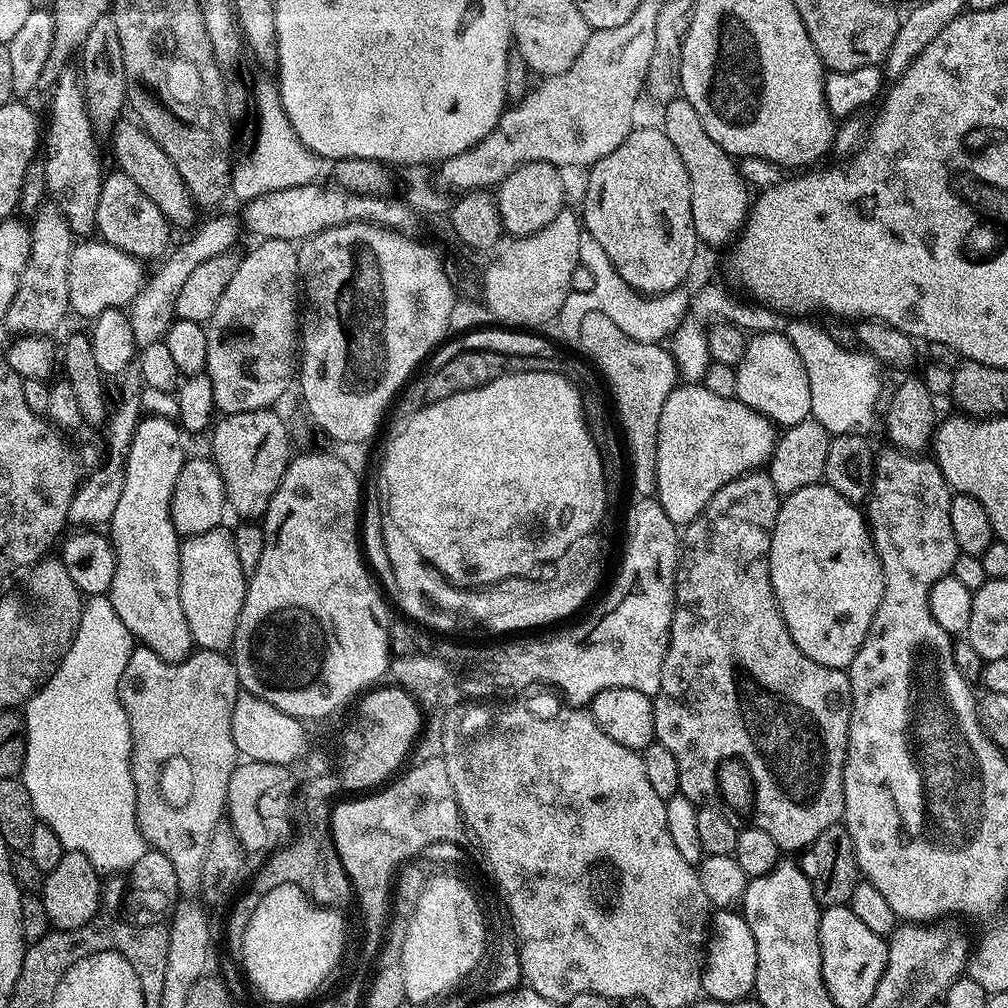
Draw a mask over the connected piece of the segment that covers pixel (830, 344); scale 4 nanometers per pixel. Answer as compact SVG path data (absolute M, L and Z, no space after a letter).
M796 318L786 329L786 335L794 350L798 350L802 366L806 366L806 378L810 378L811 419L820 423L832 436L871 433L871 428L878 424L876 404L882 394L881 365L866 351L839 345L819 323L807 324L804 320L807 319Z

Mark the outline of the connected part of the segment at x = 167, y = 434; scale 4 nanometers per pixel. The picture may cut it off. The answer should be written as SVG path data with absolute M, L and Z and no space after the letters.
M155 414L145 415L138 430L134 430L122 498L118 498L118 506L114 506L110 521L116 569L114 582L106 593L114 606L114 614L122 618L128 633L143 647L154 650L154 654L171 664L187 660L194 651L180 597L181 537L171 514L174 486L186 459L180 436L182 432L175 419Z

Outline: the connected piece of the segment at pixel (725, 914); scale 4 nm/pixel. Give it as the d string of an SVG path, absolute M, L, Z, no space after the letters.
M720 910L711 917L710 931L706 936L706 955L702 973L702 992L707 999L734 1002L753 995L756 987L756 971L758 970L758 946L754 946L754 934L750 934L750 926L743 915L736 910Z

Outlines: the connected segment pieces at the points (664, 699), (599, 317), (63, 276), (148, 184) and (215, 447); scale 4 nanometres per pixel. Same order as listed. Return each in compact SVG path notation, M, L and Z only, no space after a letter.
M753 470L726 482L714 498L690 522L682 532L680 565L676 568L676 605L672 611L672 625L668 635L666 658L662 662L662 686L654 697L654 730L656 740L678 761L679 795L690 798L697 806L721 808L740 822L750 822L751 827L766 830L774 842L778 842L781 853L793 854L808 848L830 826L841 823L844 818L844 763L848 757L848 731L852 713L852 687L847 671L831 668L806 658L794 642L790 630L780 613L776 595L770 582L770 538L774 522L778 518L781 493L776 491L774 482L767 471Z
M602 313L588 314L582 319L578 347L589 356L584 355L594 365L595 371L606 381L611 399L612 396L616 399L614 412L618 417L619 427L628 424L622 436L624 440L632 436L632 443L626 446L627 455L630 457L631 487L632 484L636 487L637 497L652 496L656 490L656 447L658 446L656 412L662 414L660 400L666 400L672 389L677 387L676 360L663 343L647 344L634 341L626 334L622 334L618 326Z
M45 202L37 209L34 216L30 220L30 258L26 262L26 270L22 274L22 278L18 282L18 294L14 294L14 302L10 302L10 310L6 310L6 318L2 322L3 327L8 327L12 334L52 334L52 331L59 326L64 320L64 315L69 315L70 309L68 306L68 271L70 270L70 254L74 247L74 233L68 220L64 217L64 211L57 208L55 203Z
M130 118L118 119L110 135L112 135L112 152L117 162L115 164L117 169L133 179L134 184L146 194L146 198L150 198L150 202L154 202L158 210L162 210L169 225L176 227L177 224L180 228L191 229L197 223L198 206L188 193L188 187L182 182L178 168L170 161L170 156L158 146L158 142L145 131L142 124Z
M259 408L249 412L234 412L215 421L211 429L212 452L210 459L222 474L224 498L240 518L260 518L274 498L274 490L282 482L288 462L294 455L288 428L276 410Z

